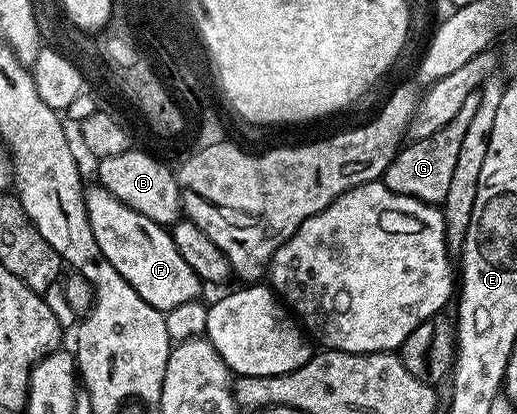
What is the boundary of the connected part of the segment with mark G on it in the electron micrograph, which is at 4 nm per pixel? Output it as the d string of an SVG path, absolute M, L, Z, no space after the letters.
M472 97L461 105L461 113L445 125L437 133L424 139L408 142L395 156L395 160L384 169L381 181L389 190L398 195L413 197L422 203L442 205L445 193L449 193L449 181L453 178L453 168L457 161L461 141L465 138L465 129L469 129L469 121L473 121L473 113L477 113L478 98Z

